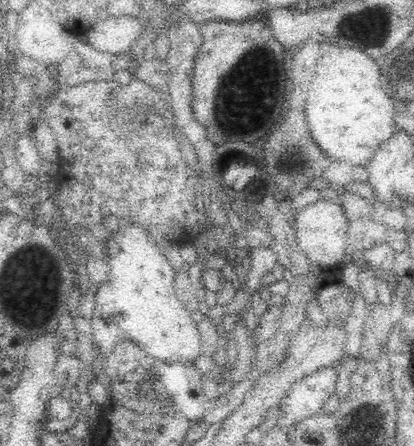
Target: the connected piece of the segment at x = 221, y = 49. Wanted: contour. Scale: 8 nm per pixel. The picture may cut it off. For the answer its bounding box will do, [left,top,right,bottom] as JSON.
[192,16,286,147]

